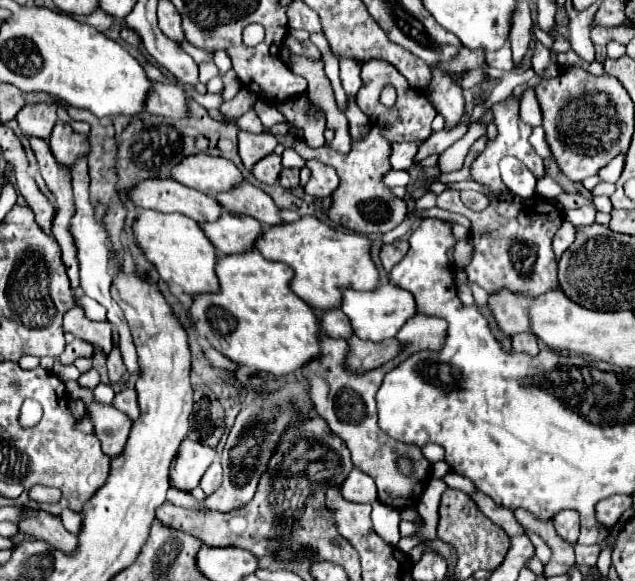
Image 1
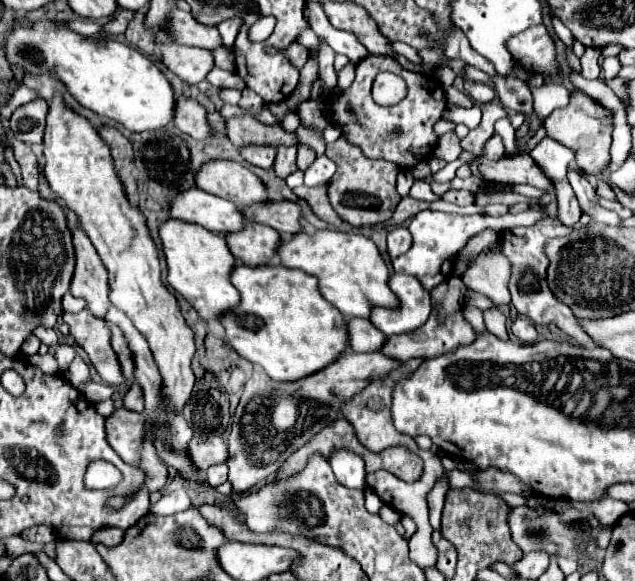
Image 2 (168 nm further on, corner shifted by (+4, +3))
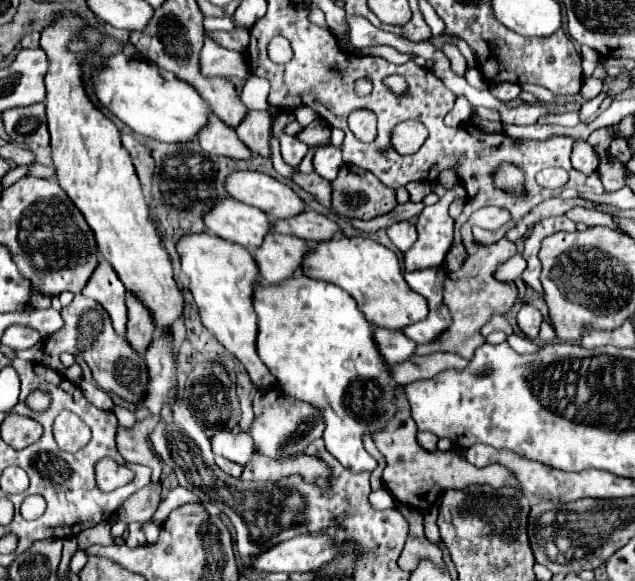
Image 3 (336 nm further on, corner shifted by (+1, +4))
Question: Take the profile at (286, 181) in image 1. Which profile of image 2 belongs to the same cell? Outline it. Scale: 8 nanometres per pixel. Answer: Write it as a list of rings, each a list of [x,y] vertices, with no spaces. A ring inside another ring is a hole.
[[[277,147],[277,157],[273,163],[273,171],[277,173],[277,177],[285,179],[287,175],[297,171],[295,153],[297,153],[297,147]]]

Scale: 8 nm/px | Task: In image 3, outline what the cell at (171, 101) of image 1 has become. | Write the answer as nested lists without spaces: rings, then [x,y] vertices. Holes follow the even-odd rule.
[[[210,114],[208,124],[198,132],[198,144],[208,154],[230,156],[230,158],[250,158],[250,150],[238,140],[234,128],[226,126],[216,114]]]

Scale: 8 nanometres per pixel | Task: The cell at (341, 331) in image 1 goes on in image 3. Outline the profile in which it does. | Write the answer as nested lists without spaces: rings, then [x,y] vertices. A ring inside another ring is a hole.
[[[374,328],[374,340],[376,346],[380,350],[380,356],[388,362],[388,364],[398,364],[404,362],[410,354],[414,354],[416,344],[410,342],[402,332],[398,330],[382,330],[382,328]]]

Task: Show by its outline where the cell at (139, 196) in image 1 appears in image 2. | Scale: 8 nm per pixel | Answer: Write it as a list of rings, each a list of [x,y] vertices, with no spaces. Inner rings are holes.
[[[189,189],[173,199],[171,207],[173,219],[183,219],[187,223],[201,225],[213,233],[235,233],[243,229],[243,213],[227,199],[215,197],[201,189]]]

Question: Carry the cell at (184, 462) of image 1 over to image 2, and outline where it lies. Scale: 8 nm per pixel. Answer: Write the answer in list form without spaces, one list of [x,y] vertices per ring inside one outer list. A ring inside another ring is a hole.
[[[209,437],[209,439],[193,439],[189,443],[189,453],[199,471],[205,471],[211,465],[223,463],[229,457],[227,443],[221,437]]]

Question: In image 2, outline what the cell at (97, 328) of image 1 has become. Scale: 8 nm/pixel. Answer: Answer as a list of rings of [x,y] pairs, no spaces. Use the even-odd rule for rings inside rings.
[[[87,309],[81,313],[63,313],[63,321],[69,325],[69,333],[73,335],[75,343],[89,355],[91,365],[97,369],[99,377],[111,387],[123,385],[125,377],[111,347],[111,331],[107,323],[91,315]]]

